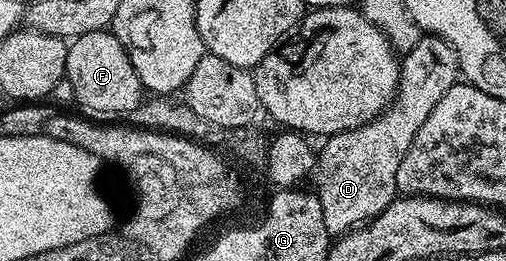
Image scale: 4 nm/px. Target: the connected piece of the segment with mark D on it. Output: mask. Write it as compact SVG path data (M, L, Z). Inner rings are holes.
M420 36L419 42L409 52L402 54L399 68L399 89L395 92L395 100L369 123L349 131L335 133L324 140L324 147L320 148L316 160L317 187L315 187L315 194L321 203L327 233L333 237L340 237L371 221L391 201L395 200L398 194L397 170L406 152L409 151L410 144L413 143L413 137L422 123L425 123L425 119L429 117L433 107L437 103L441 103L441 95L445 95L445 91L449 91L449 87L456 85L460 77L459 60L453 46L440 37Z

